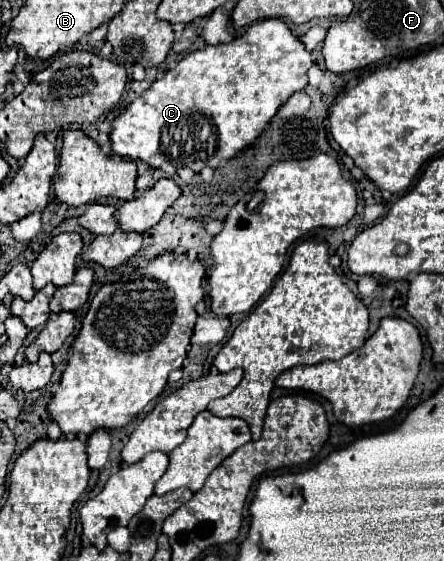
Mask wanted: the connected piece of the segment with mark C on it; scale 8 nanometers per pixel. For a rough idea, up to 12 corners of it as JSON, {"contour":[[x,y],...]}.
{"contour":[[280,18],[186,54],[114,120],[112,152],[218,166],[306,88]]}

